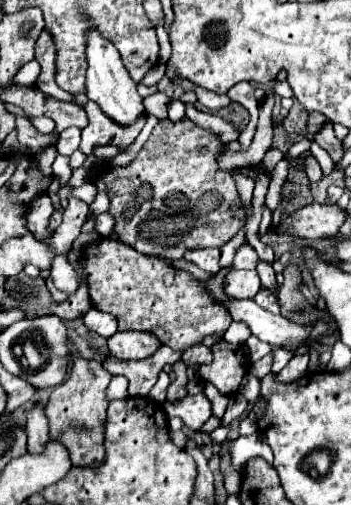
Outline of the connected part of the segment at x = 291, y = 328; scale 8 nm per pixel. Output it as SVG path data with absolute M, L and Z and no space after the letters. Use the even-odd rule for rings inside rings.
M221 269L210 281L200 281L200 285L202 285L202 289L204 289L216 303L220 303L222 307L226 307L226 311L232 315L234 321L246 323L246 325L250 327L252 335L256 335L260 341L270 343L270 345L276 345L276 347L278 347L278 345L298 345L300 341L304 341L304 339L310 335L312 327L296 325L296 323L284 319L282 315L272 315L272 313L268 313L268 311L262 311L262 307L258 307L258 305L254 303L254 299L234 299L234 297L228 297L228 293L224 291L222 285L224 285L225 275L229 272L230 269Z

